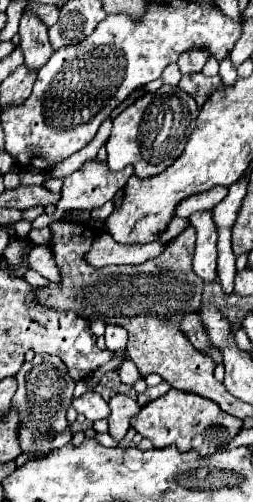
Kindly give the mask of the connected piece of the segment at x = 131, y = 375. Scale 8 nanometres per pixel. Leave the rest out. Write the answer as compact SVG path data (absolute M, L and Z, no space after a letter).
M127 359L121 367L119 367L119 375L121 375L121 381L127 383L127 385L133 385L141 375L139 371L135 369L135 363L131 359Z

